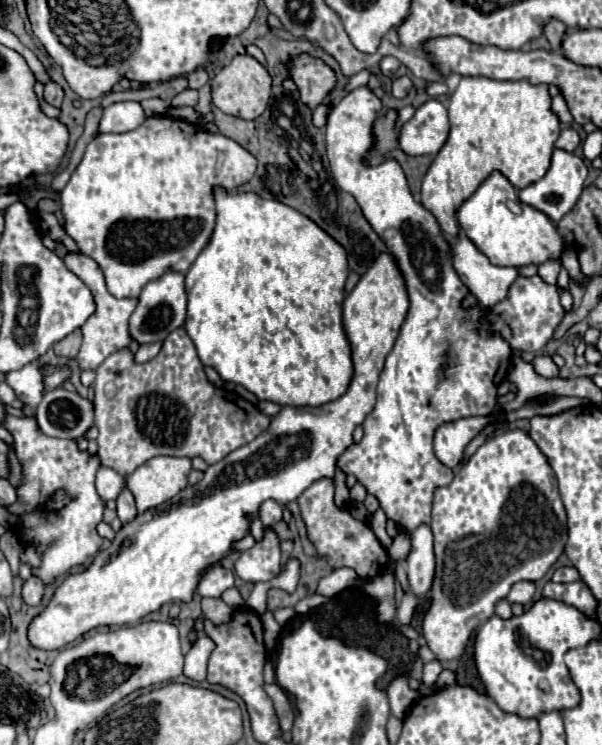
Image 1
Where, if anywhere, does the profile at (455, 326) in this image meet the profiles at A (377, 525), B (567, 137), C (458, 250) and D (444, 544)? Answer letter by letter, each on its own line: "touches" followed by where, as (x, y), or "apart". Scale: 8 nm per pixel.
A: touches (384, 512)
B: apart
C: touches (454, 268)
D: touches (435, 491)

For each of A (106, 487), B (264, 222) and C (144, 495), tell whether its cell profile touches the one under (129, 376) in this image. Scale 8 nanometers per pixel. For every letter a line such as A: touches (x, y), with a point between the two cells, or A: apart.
A: touches (114, 470)
B: touches (195, 347)
C: touches (157, 456)

